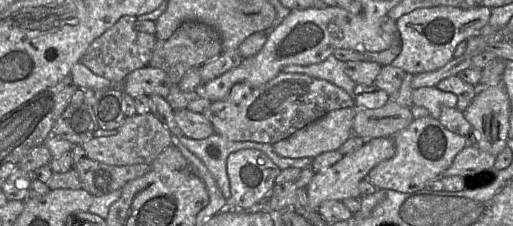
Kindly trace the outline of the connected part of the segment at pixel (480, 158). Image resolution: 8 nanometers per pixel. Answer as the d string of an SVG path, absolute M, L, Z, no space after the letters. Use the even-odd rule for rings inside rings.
M466 146L455 156L452 164L442 173L442 177L462 176L469 179L469 182L477 181L480 175L493 172L491 170L496 157L482 151L478 146Z

